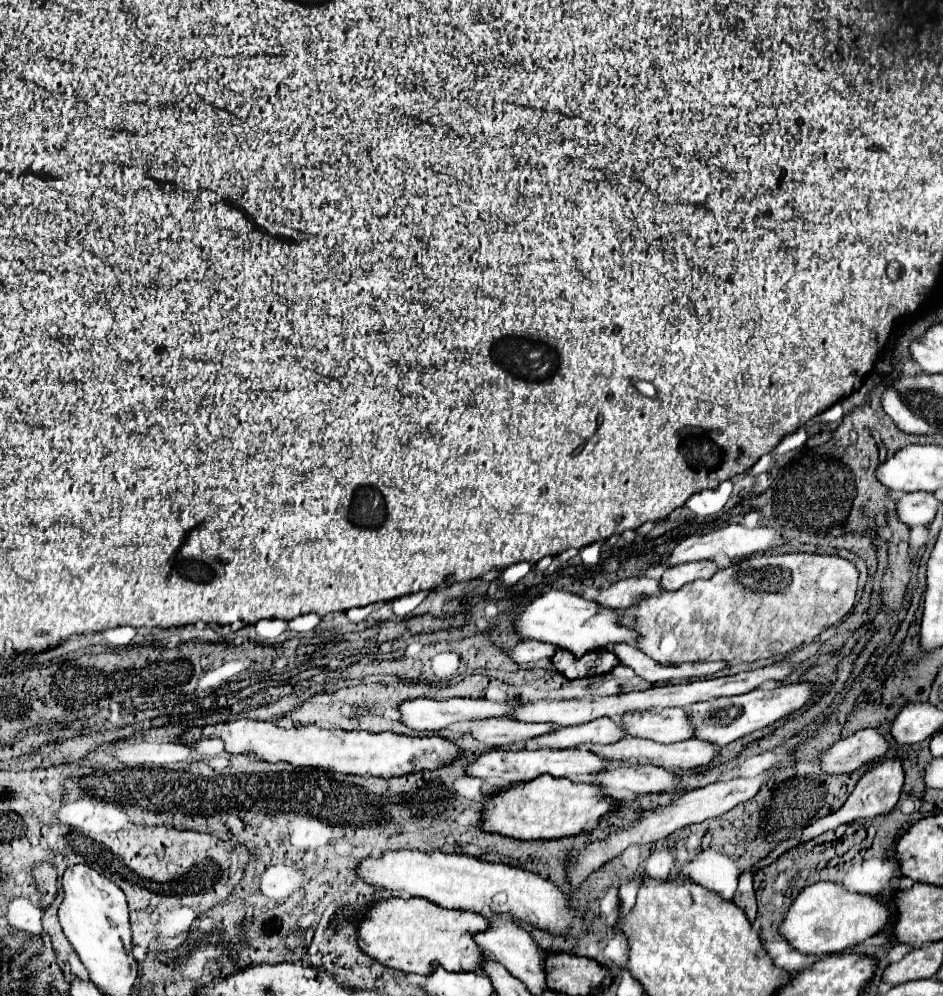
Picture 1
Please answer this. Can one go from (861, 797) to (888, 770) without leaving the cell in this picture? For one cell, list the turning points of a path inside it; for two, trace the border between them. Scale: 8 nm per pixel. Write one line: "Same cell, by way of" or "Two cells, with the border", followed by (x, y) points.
Same cell, by way of (877, 786)

